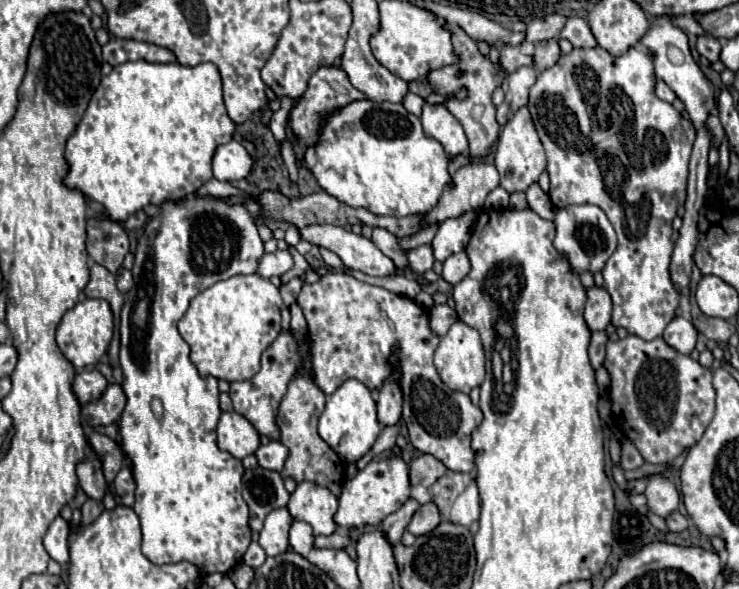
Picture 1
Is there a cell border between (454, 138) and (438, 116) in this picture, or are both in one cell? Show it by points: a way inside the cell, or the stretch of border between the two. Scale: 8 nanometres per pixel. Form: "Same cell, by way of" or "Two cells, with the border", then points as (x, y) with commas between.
Same cell, by way of (451, 139), (446, 127)

